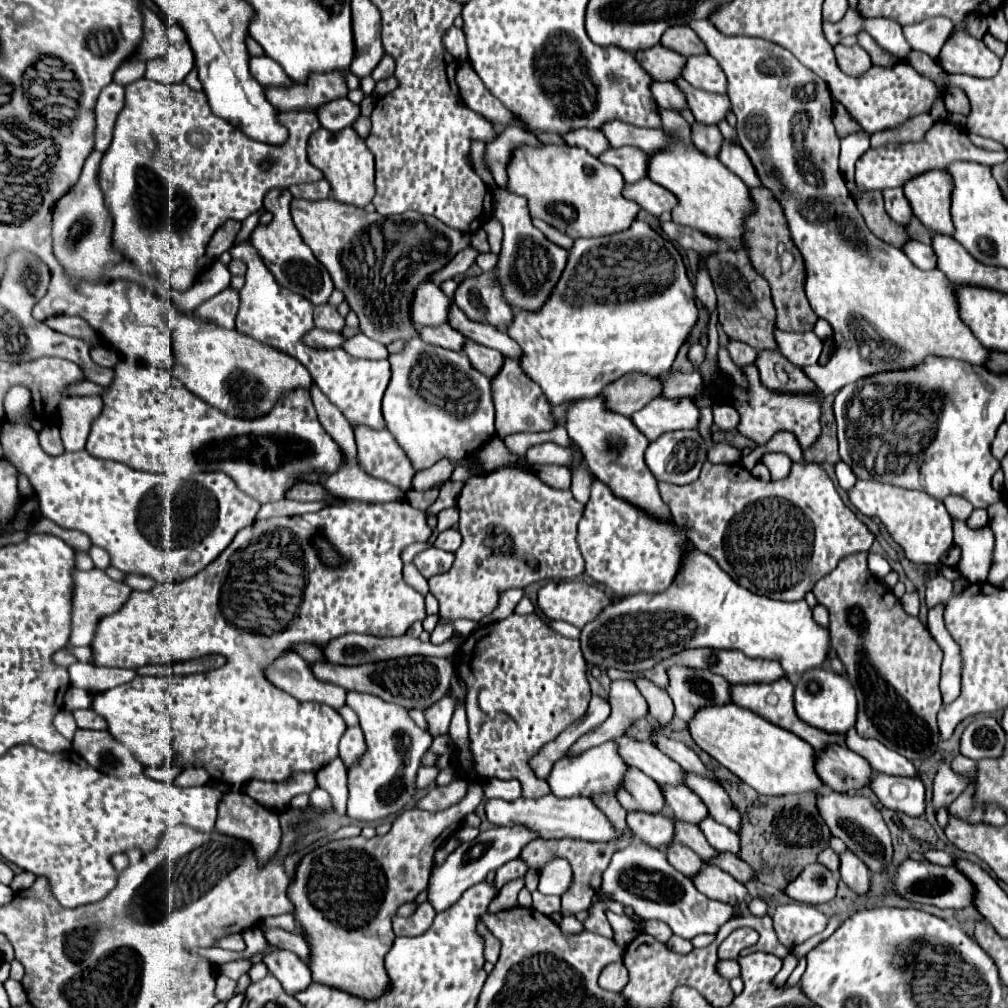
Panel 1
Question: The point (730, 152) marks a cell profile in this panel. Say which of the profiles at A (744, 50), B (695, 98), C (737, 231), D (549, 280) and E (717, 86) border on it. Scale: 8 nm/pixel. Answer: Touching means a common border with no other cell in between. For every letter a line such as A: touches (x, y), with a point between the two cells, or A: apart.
A: touches (748, 157)
B: apart
C: touches (734, 173)
D: apart
E: apart

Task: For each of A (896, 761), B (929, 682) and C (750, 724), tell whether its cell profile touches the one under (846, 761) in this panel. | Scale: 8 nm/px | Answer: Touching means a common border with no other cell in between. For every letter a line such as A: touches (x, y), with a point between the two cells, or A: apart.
A: touches (861, 756)
B: apart
C: touches (816, 770)

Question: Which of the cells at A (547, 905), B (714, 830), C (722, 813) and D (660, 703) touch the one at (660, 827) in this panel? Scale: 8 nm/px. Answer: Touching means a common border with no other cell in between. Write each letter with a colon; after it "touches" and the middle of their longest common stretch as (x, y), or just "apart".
A: apart
B: apart
C: apart
D: apart

